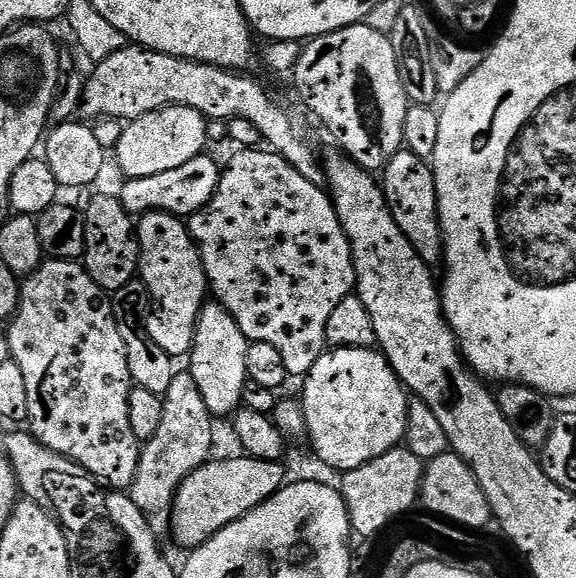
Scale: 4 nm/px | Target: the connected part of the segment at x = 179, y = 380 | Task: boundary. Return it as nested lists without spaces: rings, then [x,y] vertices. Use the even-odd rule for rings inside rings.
[[[177,371],[170,390],[162,397],[162,422],[152,437],[143,441],[140,461],[130,485],[130,495],[134,506],[146,514],[160,512],[169,507],[182,482],[194,474],[202,465],[213,459],[211,410],[202,402],[202,390],[194,382],[191,371]]]

